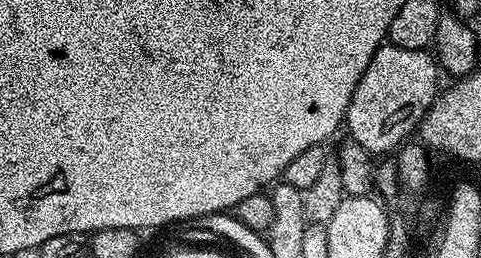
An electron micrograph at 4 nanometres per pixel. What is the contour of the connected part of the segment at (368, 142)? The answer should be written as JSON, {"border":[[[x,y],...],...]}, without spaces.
{"border":[[[386,42],[376,50],[372,62],[368,62],[368,70],[356,82],[356,90],[352,90],[352,102],[348,102],[348,110],[344,121],[344,128],[349,139],[360,142],[364,150],[371,154],[378,152],[393,153],[407,139],[406,135],[413,133],[417,129],[419,122],[424,118],[424,114],[432,106],[435,96],[440,91],[438,84],[438,74],[440,67],[437,59],[426,50],[404,50],[400,46]]]}

